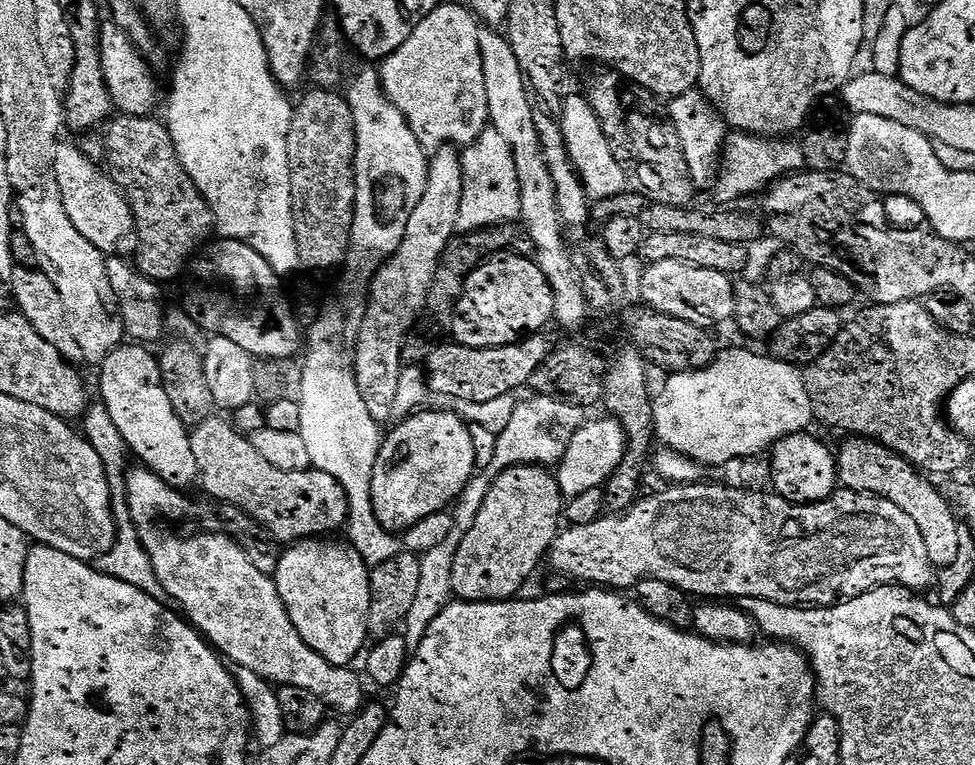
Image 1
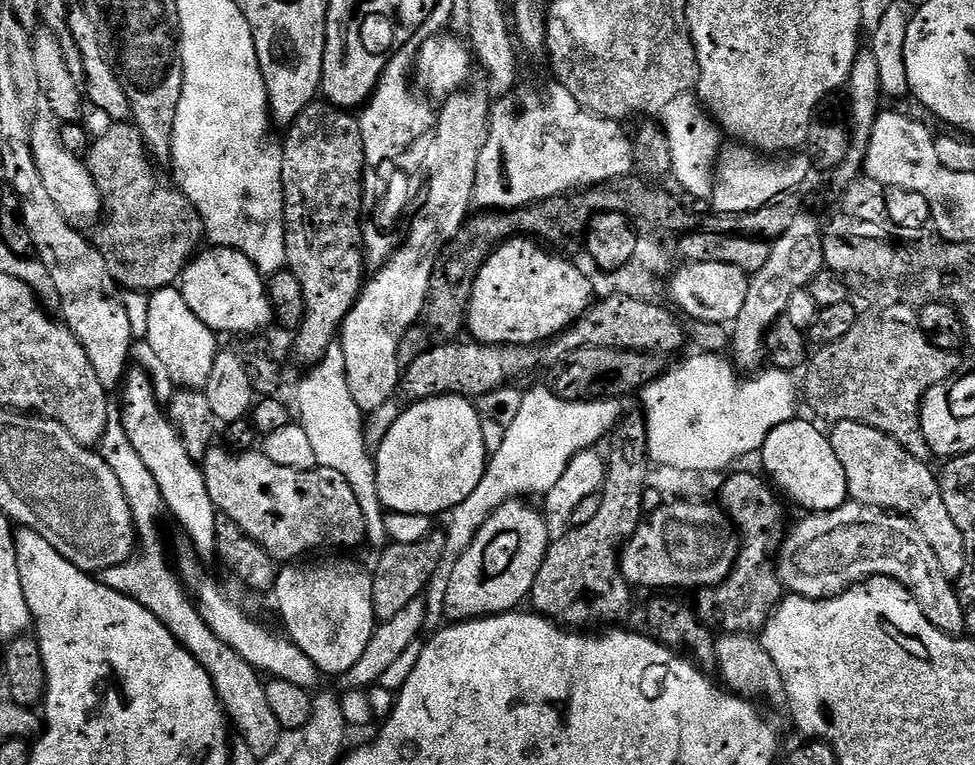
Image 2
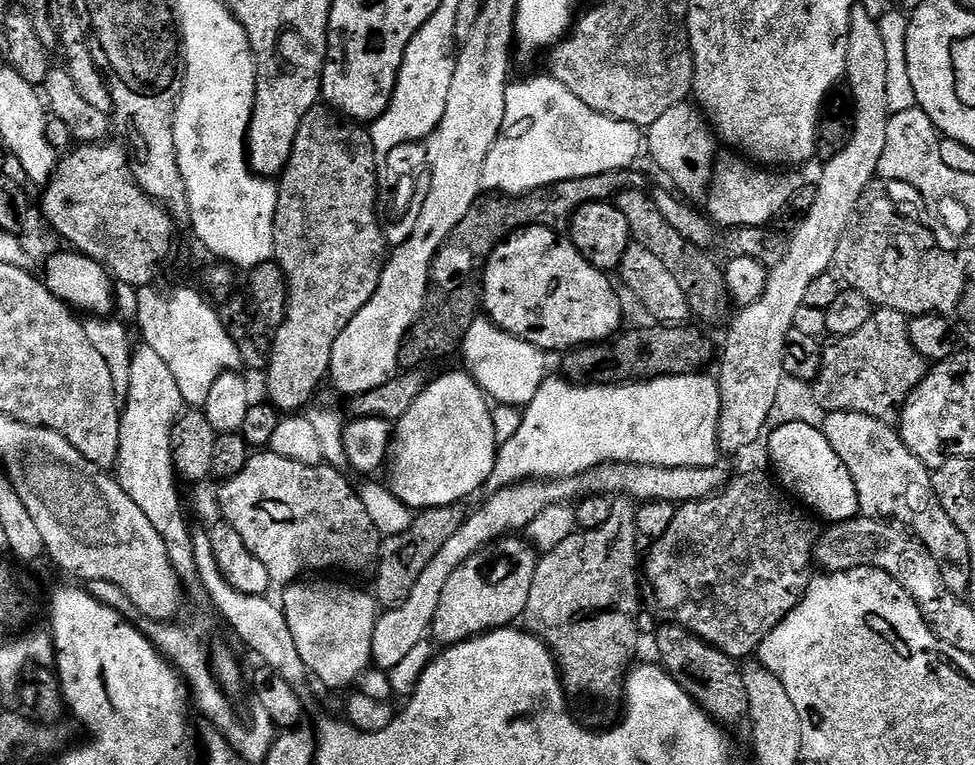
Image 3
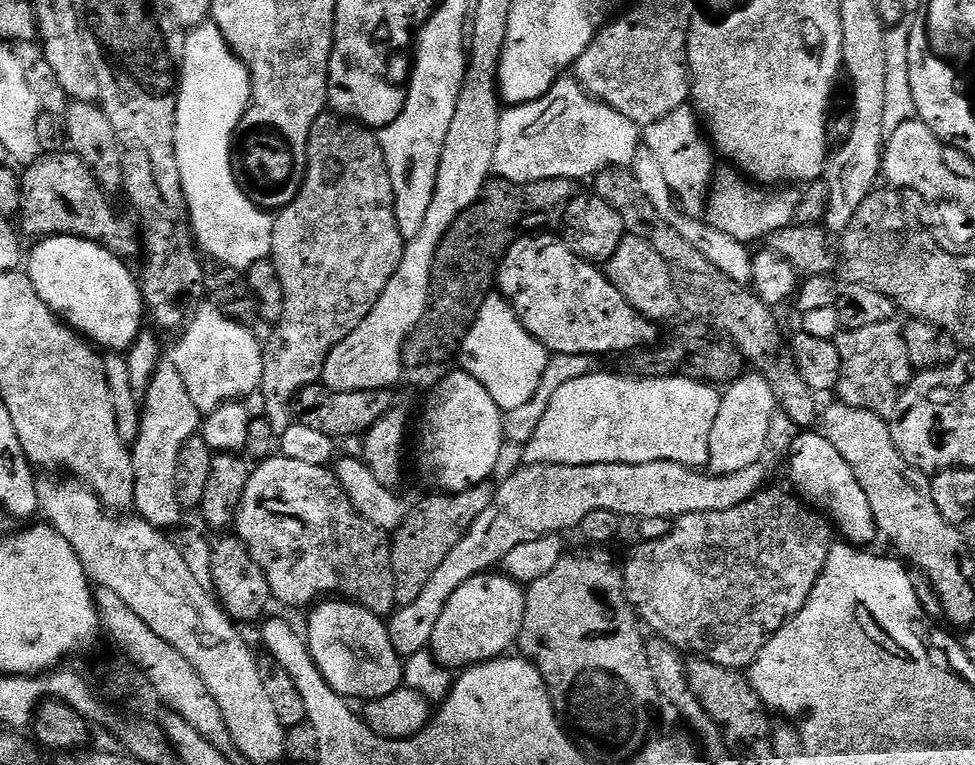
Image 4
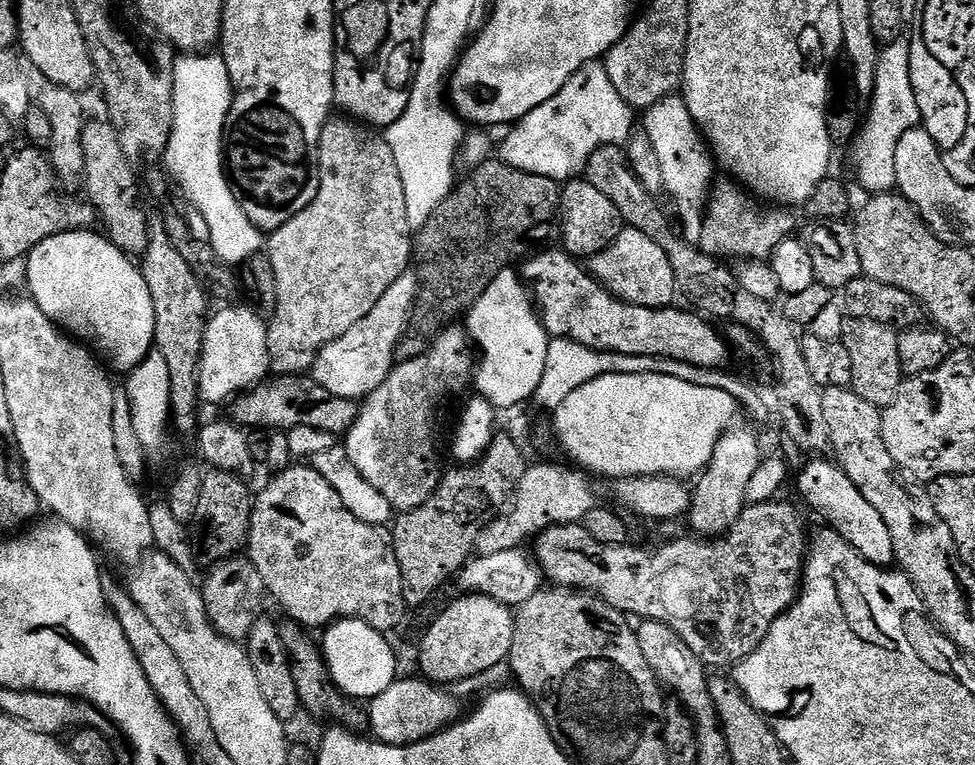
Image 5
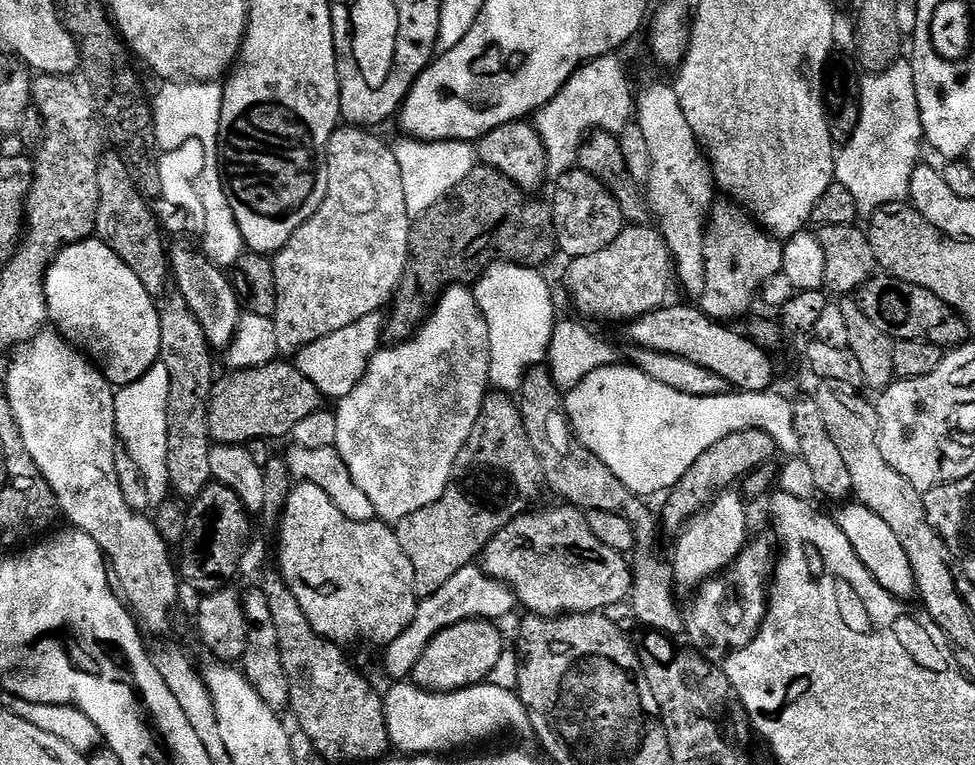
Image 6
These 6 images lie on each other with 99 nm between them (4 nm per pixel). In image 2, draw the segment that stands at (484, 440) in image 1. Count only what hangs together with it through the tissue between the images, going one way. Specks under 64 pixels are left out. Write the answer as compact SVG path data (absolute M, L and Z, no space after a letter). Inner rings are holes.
M544 386L544 388L532 388L527 389L523 393L522 406L519 407L518 414L515 415L514 422L511 422L508 427L504 427L499 424L496 420L490 420L487 418L482 419L482 442L486 442L486 450L489 452L488 465L486 470L482 474L482 482L478 482L478 486L474 486L474 491L471 492L470 498L466 498L466 502L462 502L458 506L454 506L450 515L447 517L448 528L444 532L444 557L440 560L440 567L437 568L436 573L432 576L432 582L426 589L426 607L428 609L427 623L429 625L439 625L441 621L445 619L444 615L444 603L446 602L446 586L450 586L450 574L454 570L454 566L458 562L458 558L462 558L462 554L466 554L466 550L470 546L470 542L474 542L474 538L478 534L478 530L484 525L489 518L494 514L494 510L498 510L498 506L502 506L508 500L515 500L517 498L540 498L543 497L544 493L550 490L550 486L554 486L558 483L558 478L562 478L563 471L566 470L568 463L572 461L580 452L587 452L597 447L596 443L600 439L607 437L611 433L612 429L616 427L620 422L622 415L622 409L619 408L617 401L612 398L601 398L599 400L563 400L553 394L551 387Z

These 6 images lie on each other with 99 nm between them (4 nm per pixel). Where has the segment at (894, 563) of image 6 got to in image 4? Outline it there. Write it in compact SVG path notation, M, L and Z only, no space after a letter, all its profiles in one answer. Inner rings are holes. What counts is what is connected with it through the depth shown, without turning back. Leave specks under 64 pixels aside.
M804 430L792 440L792 457L788 460L788 476L792 479L791 487L805 504L819 510L840 532L845 541L853 546L868 546L872 539L877 539L878 529L874 522L874 510L854 478L854 470L846 466L846 458L830 446L828 439L819 431Z

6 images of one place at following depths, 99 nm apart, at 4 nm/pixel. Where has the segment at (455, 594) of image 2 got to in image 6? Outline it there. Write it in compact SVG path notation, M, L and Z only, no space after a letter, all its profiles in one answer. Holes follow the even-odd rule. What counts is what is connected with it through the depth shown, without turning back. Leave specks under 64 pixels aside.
M467 620L458 626L442 630L426 646L425 653L414 666L410 680L417 688L425 688L427 692L457 692L475 684L483 684L491 677L494 666L498 666L498 658L506 651L504 636L497 625L490 620Z

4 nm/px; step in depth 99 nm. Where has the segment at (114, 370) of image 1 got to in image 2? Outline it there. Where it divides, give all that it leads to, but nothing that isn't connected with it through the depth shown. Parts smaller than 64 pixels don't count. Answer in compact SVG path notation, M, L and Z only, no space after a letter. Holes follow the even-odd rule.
M136 366L125 375L119 389L120 409L118 415L120 425L130 438L130 446L138 450L138 458L146 462L146 470L154 474L154 482L158 482L158 490L164 499L164 507L178 523L184 527L189 536L191 547L201 561L207 562L216 556L216 517L218 515L214 502L210 498L210 490L206 490L204 469L190 458L183 446L178 430L168 420L167 411L154 394L154 386L143 368Z

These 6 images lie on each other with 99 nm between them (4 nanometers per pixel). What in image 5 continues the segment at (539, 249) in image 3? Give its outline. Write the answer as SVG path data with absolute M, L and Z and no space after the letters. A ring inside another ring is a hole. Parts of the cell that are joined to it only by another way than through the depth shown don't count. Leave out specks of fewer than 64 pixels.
M559 247L549 252L540 252L537 256L529 255L523 261L522 280L530 293L535 311L540 317L549 337L570 338L590 346L590 350L602 350L614 354L638 354L654 358L674 358L674 362L690 362L703 368L723 369L730 357L730 345L724 339L721 329L711 328L709 321L695 311L683 312L677 306L666 308L647 308L626 303L609 292L579 259L573 258Z

